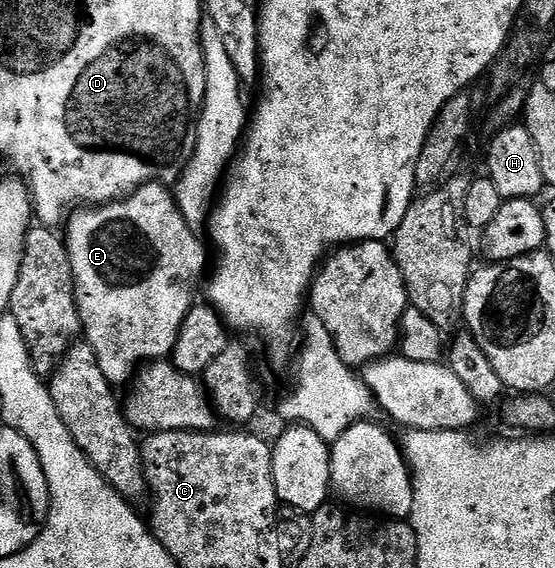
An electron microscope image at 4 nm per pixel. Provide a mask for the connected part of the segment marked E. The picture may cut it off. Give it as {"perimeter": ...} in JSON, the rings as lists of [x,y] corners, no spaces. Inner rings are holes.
{"perimeter":[[[157,182],[132,190],[122,200],[76,209],[66,219],[66,230],[65,241],[69,264],[73,268],[82,337],[93,348],[97,364],[108,381],[112,384],[130,383],[140,367],[166,359],[177,344],[177,332],[181,332],[185,316],[196,305],[195,285],[203,269],[204,274],[208,269],[209,254],[207,258],[195,236],[196,231],[184,220],[174,193]]]}

